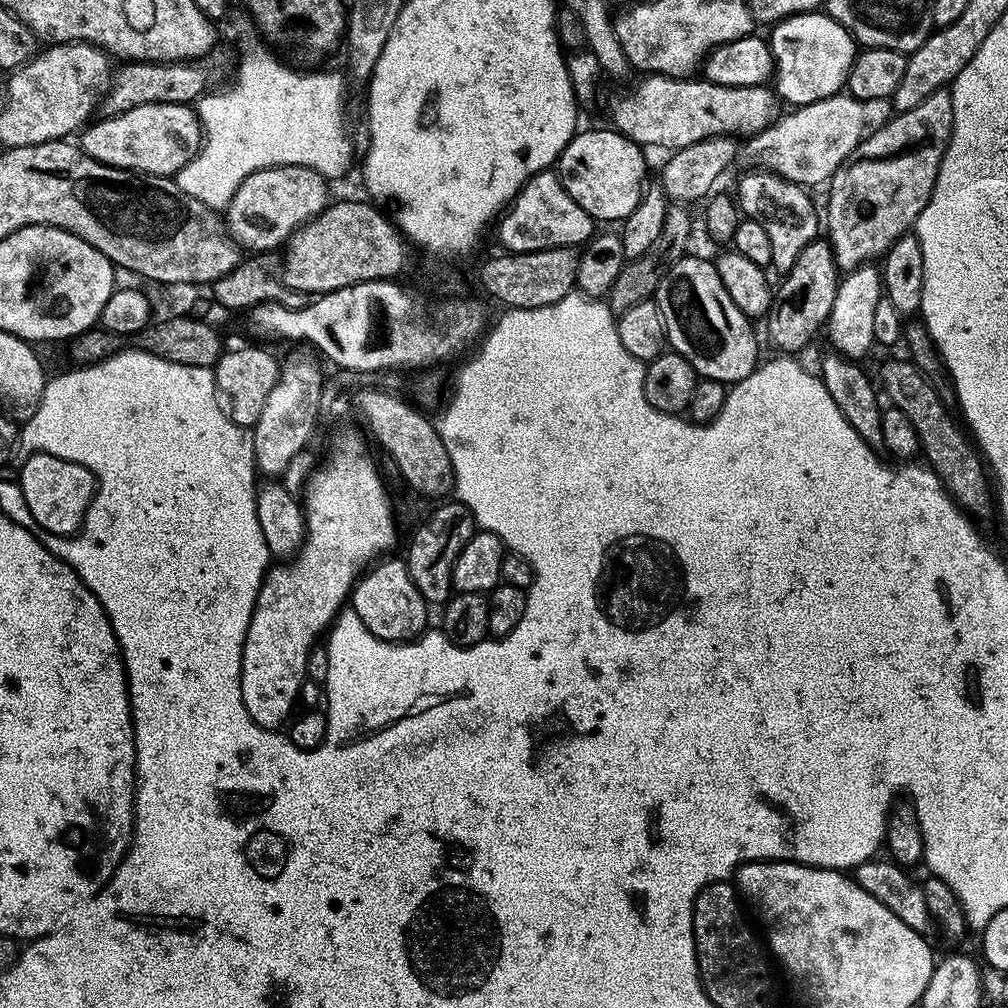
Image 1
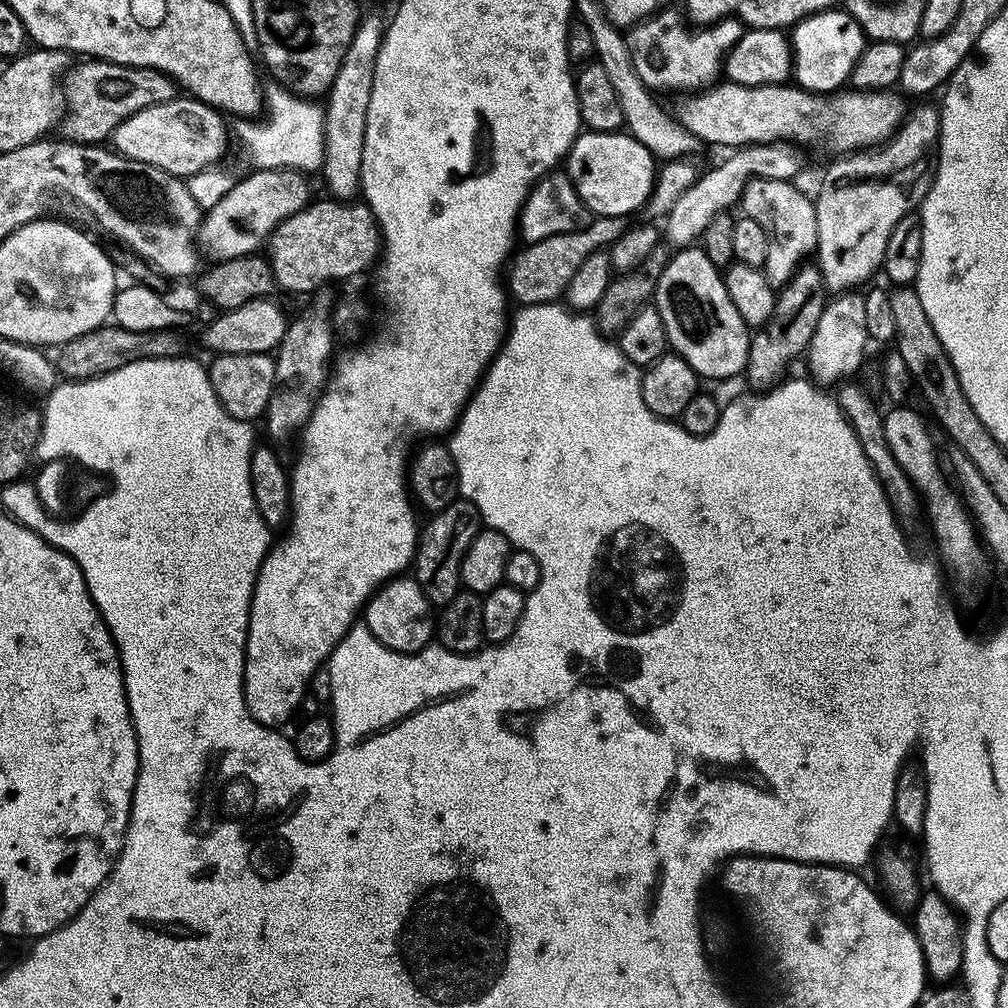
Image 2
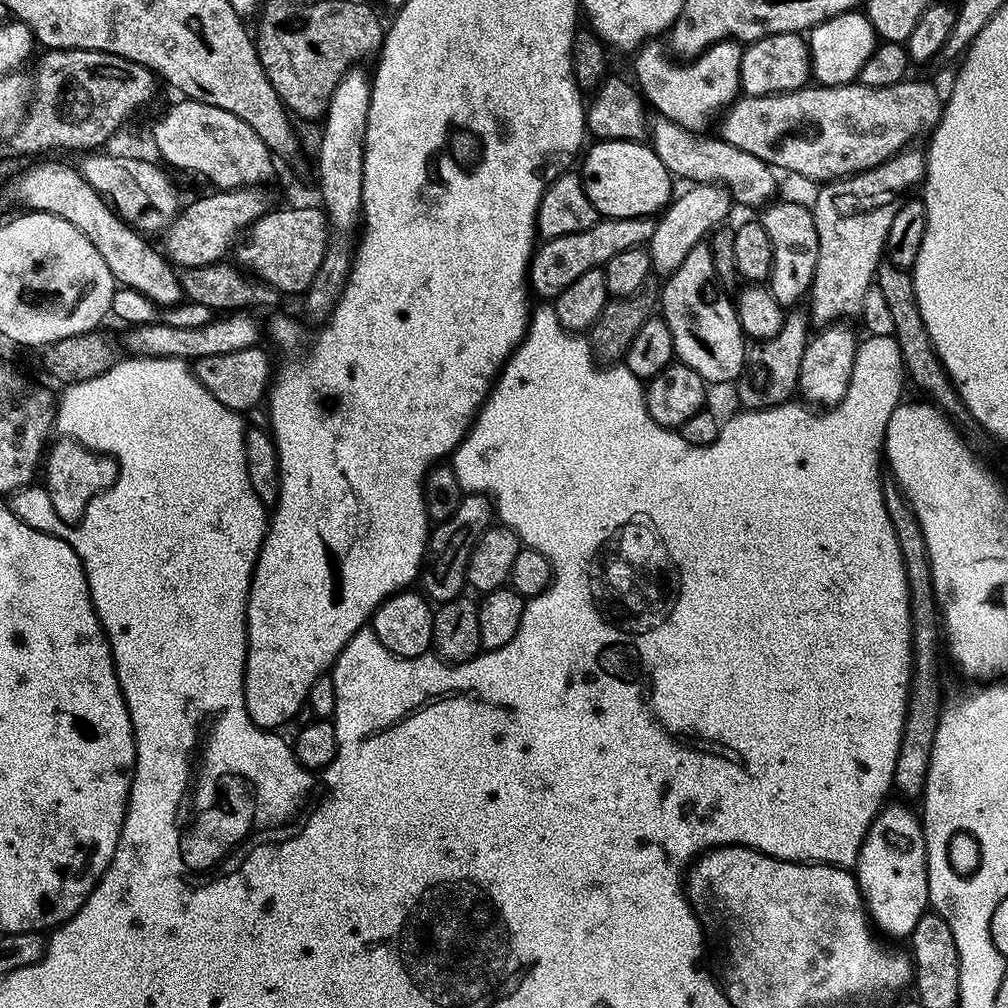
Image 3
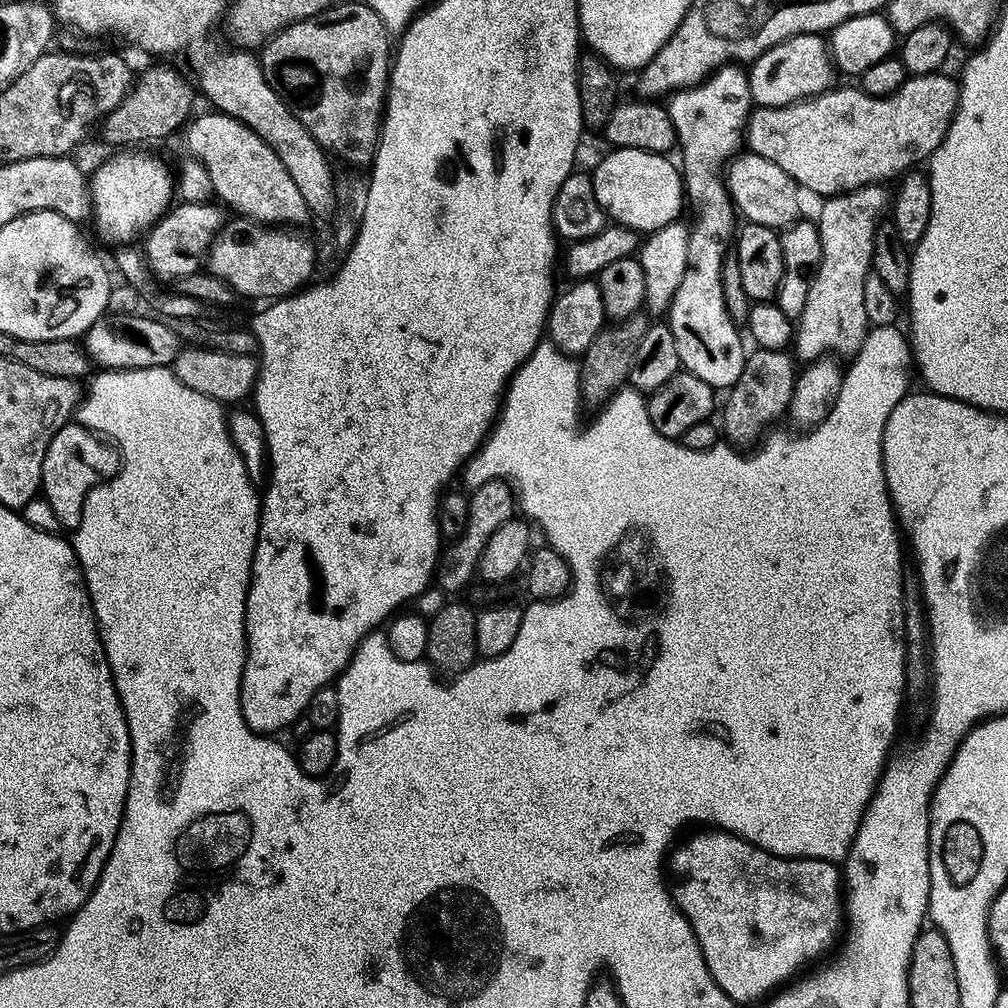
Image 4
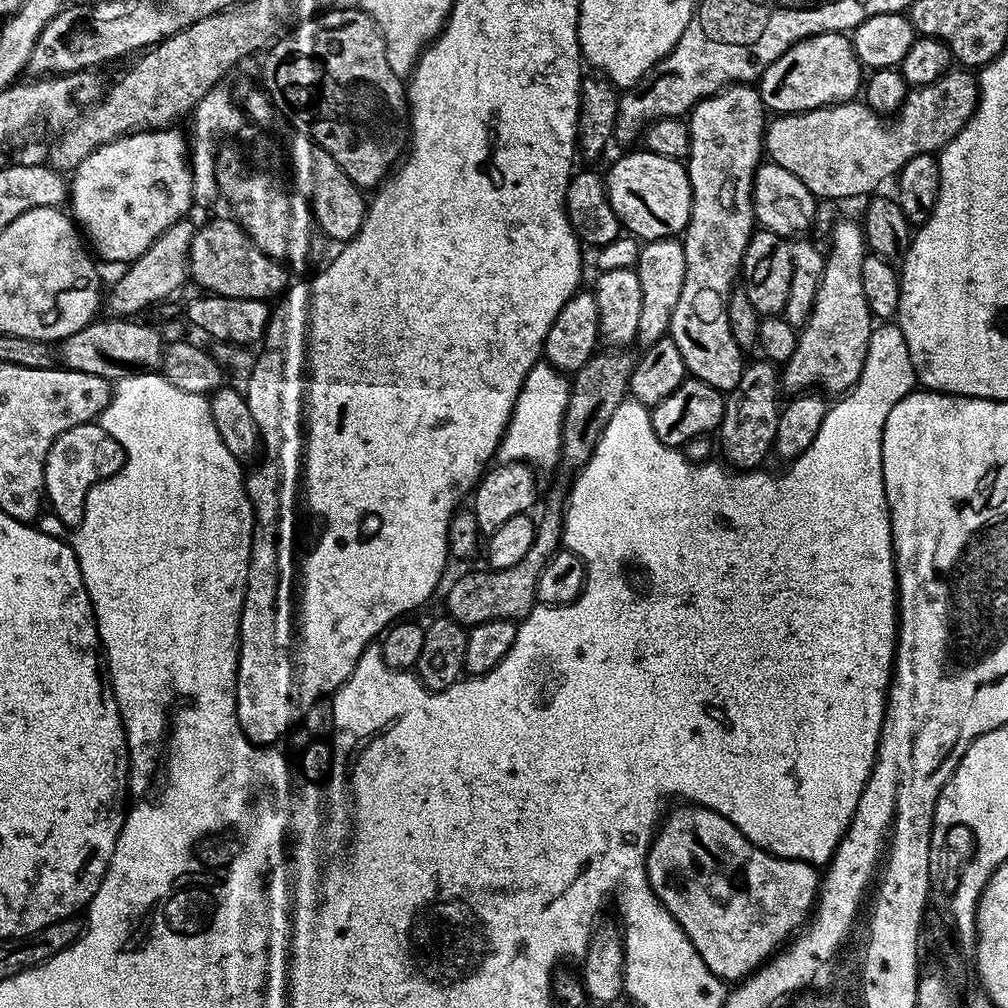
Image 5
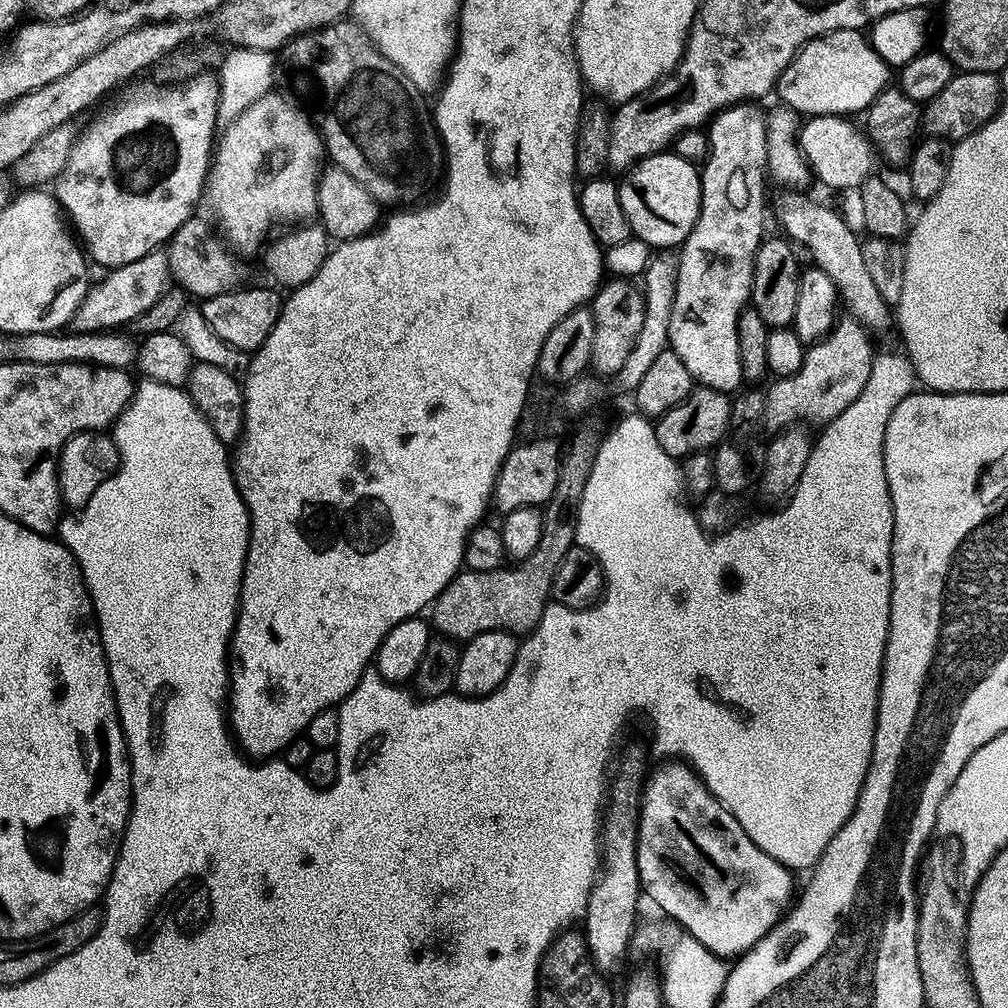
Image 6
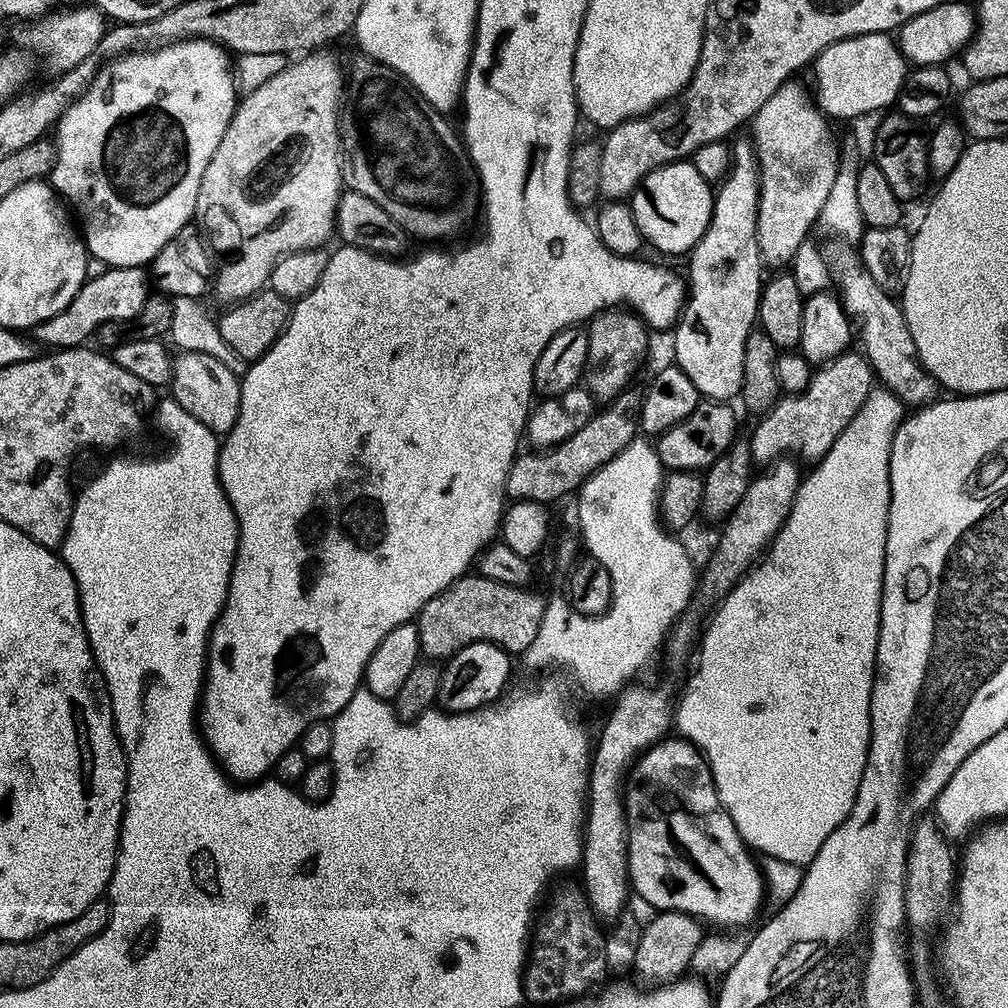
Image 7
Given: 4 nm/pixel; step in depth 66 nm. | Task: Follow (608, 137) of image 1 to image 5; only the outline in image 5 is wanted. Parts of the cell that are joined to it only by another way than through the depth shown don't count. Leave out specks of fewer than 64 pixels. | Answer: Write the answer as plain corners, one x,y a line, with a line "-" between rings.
641,151
613,162
608,176
606,174
609,204
623,231
633,232
640,242
679,237
687,229
692,213
692,187
687,167
679,159

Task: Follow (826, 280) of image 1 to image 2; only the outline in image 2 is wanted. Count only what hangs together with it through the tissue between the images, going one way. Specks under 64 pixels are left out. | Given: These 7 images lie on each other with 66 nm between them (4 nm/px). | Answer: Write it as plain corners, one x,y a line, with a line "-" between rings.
808,262
797,268
792,279
779,289
774,306
774,314
768,323
759,329
760,332
748,341
748,376
749,389
767,390
775,388
785,379
784,371
791,360
796,360
808,351
810,338
814,338
814,326
818,326
818,318
822,318
822,310
826,303
826,289
819,267

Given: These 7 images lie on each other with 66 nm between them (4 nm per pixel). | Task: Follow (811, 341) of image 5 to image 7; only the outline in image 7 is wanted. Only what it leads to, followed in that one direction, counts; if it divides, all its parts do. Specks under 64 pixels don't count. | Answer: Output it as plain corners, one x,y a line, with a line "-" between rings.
847,350
817,367
812,381
801,392
781,395
771,411
759,417
760,425
750,439
752,458
757,465
767,466
781,454
796,454
792,452
801,452
811,462
819,462
830,446
836,445
838,434
846,430
874,387
872,365
856,352

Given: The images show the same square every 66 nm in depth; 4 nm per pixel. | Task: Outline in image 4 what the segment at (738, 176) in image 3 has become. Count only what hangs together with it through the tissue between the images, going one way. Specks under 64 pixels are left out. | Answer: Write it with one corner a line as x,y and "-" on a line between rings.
751,150
741,151
732,157
726,168
726,183
737,213
747,222
784,230
801,219
802,192
796,180
790,178
782,166
769,162

